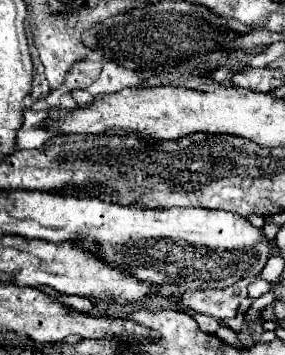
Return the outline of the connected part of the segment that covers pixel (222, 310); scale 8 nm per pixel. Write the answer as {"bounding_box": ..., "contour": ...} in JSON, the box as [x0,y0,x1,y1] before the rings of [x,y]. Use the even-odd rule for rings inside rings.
{"bounding_box":[180,278,256,318],"contour":[[[244,278],[224,290],[196,290],[180,300],[184,308],[208,314],[212,318],[234,318],[238,314],[240,302],[246,298],[246,286],[256,278]]]}

